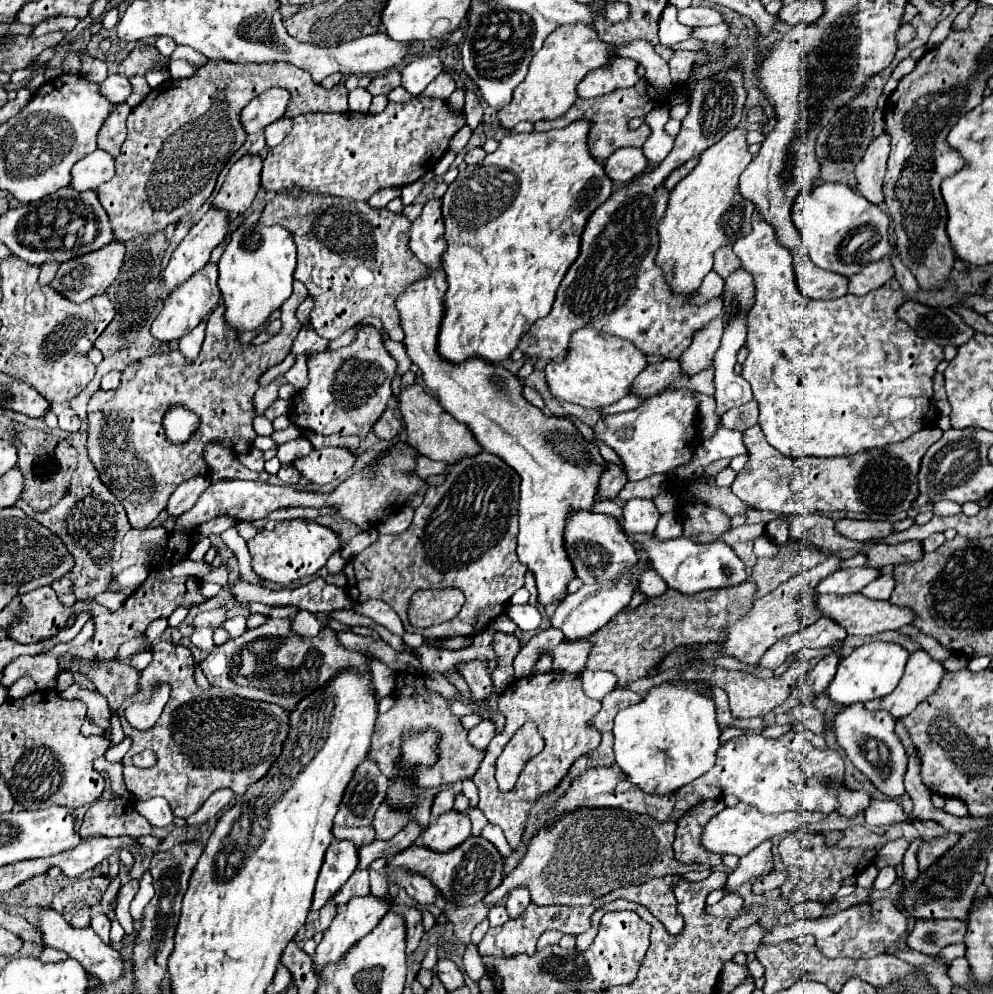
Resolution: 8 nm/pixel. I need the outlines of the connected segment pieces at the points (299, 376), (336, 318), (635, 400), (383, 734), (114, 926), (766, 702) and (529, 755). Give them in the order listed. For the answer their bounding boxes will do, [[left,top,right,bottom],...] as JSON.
[[287,357,309,391],[259,195,427,341],[601,395,641,415],[367,673,485,789],[107,899,125,943],[681,661,811,719],[497,723,543,791]]

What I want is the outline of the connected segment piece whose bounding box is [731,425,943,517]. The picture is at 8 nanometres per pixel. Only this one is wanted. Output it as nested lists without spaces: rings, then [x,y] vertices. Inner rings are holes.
[[[759,425],[743,431],[749,461],[737,475],[731,491],[749,507],[773,511],[779,515],[807,515],[819,511],[855,511],[875,515],[897,515],[909,511],[919,495],[917,473],[919,463],[929,445],[937,443],[943,431],[927,427],[905,441],[887,445],[885,449],[869,449],[851,457],[831,459],[791,459],[773,449]]]

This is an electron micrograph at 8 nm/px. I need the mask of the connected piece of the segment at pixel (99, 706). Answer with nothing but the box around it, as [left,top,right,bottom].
[60,683,109,731]

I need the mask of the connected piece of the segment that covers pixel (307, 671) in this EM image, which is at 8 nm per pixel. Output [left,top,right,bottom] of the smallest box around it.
[201,619,369,711]

